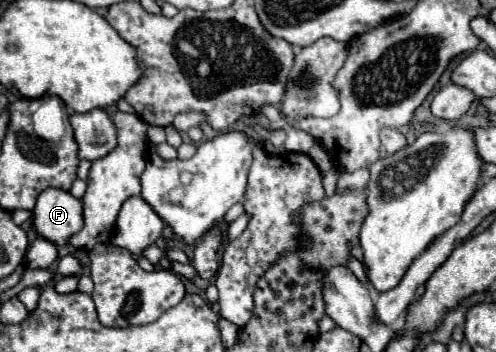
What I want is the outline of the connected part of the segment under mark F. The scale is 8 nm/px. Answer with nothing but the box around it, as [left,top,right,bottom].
[34,188,82,246]

